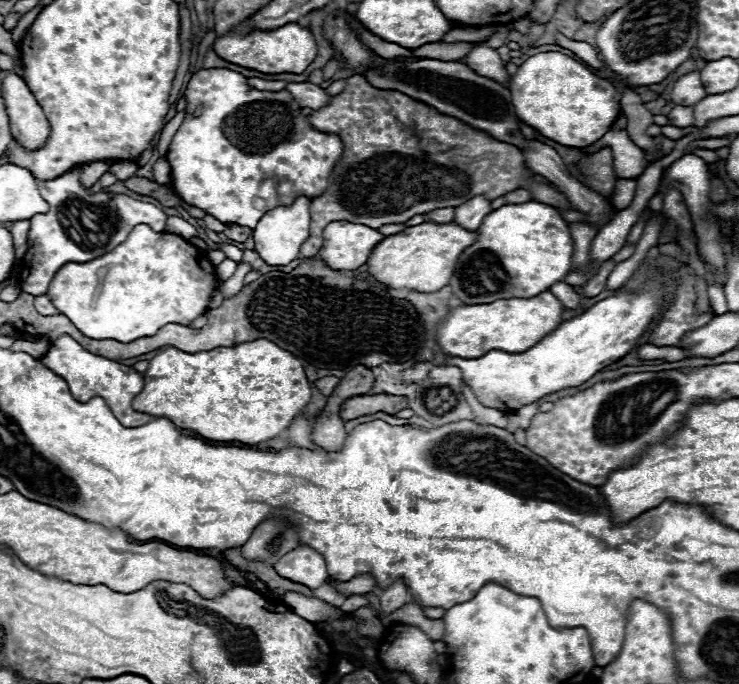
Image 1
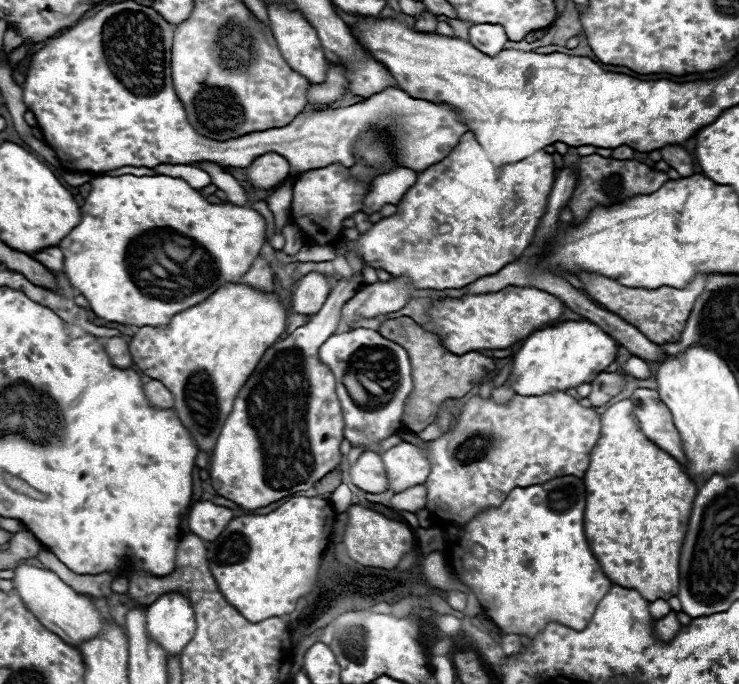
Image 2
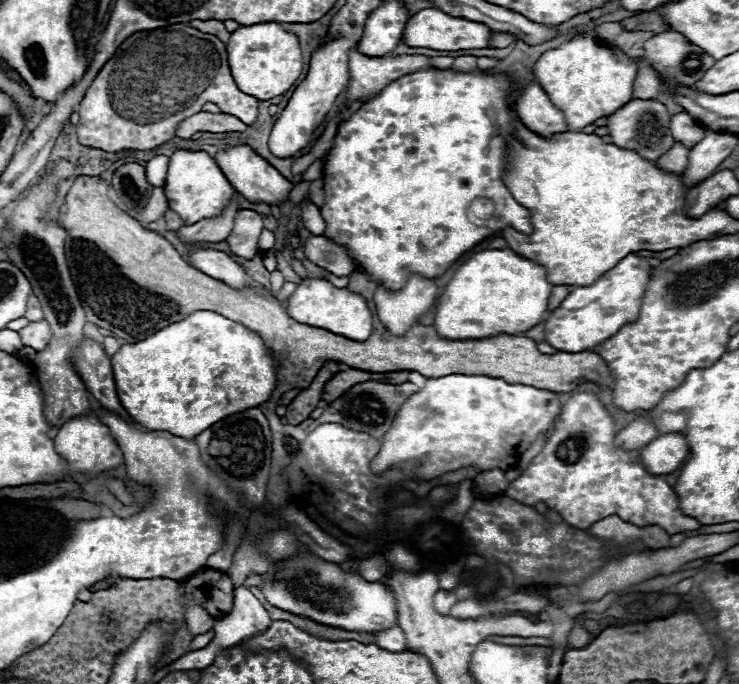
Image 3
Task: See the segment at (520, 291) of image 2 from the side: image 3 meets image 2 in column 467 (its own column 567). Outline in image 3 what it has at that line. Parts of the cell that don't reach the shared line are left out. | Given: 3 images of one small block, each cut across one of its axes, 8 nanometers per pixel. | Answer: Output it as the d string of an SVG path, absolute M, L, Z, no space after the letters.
M628 254L602 278L590 286L576 288L566 296L566 300L550 312L544 326L544 340L560 352L584 352L588 348L600 346L604 340L612 338L624 324L630 324L638 318L642 296L652 274L652 266L646 258Z

